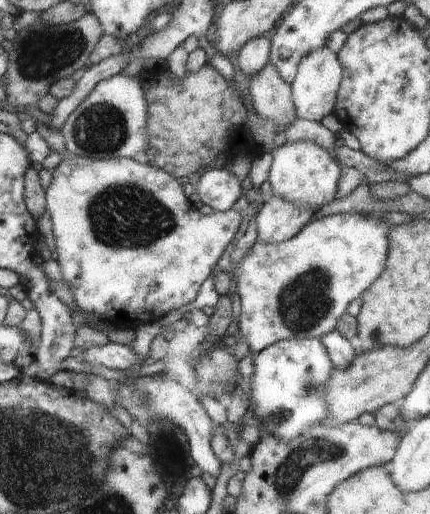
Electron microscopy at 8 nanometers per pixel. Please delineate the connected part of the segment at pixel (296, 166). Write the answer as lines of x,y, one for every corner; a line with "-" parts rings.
305,140
286,141
271,153
272,164
268,180
272,186
272,194
316,208
334,200
341,177
341,166
319,144

